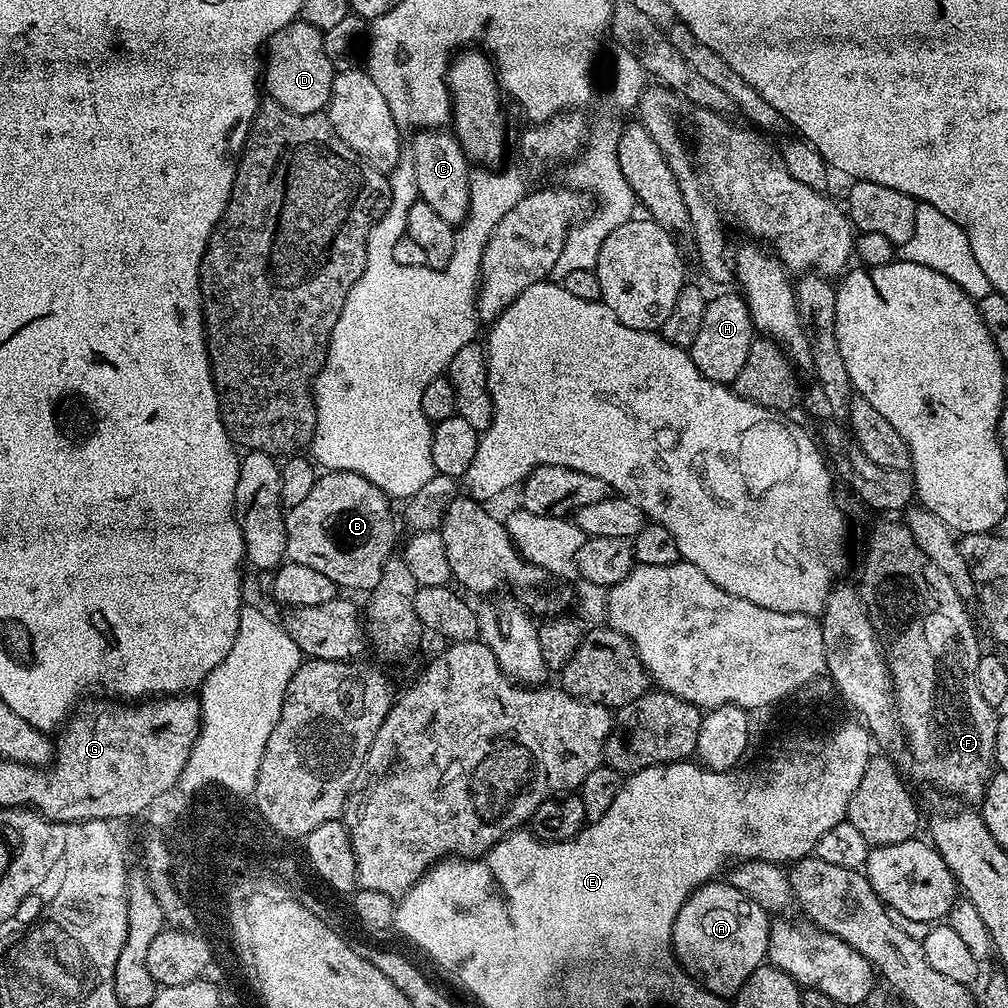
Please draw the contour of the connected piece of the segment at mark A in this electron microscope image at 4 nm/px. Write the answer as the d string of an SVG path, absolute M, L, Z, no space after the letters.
M717 878L696 888L678 910L672 927L672 950L681 968L708 992L735 997L768 954L769 913L742 890Z

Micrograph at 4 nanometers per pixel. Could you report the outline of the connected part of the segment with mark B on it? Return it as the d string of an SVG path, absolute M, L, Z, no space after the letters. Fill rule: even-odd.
M325 471L323 474L317 475L314 486L310 489L310 494L307 495L302 502L298 502L298 506L287 509L284 525L286 526L286 550L288 551L287 559L294 564L301 564L302 566L310 566L316 568L322 574L326 574L334 583L337 589L344 590L344 588L353 588L356 592L367 594L371 592L374 586L378 586L378 578L382 578L382 570L386 566L388 560L393 559L394 552L392 547L396 544L396 520L392 517L393 501L386 495L378 486L374 486L374 482L370 482L366 478L362 478L362 474L357 472L329 472Z

